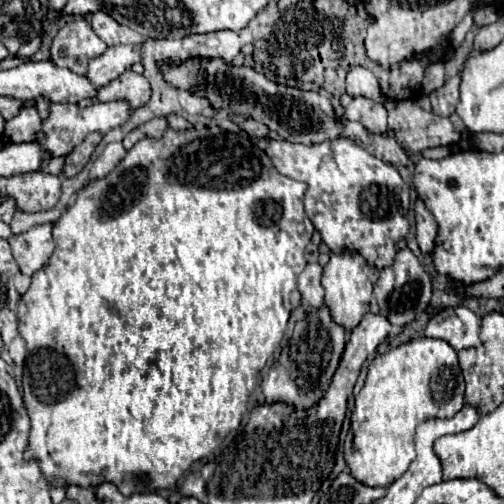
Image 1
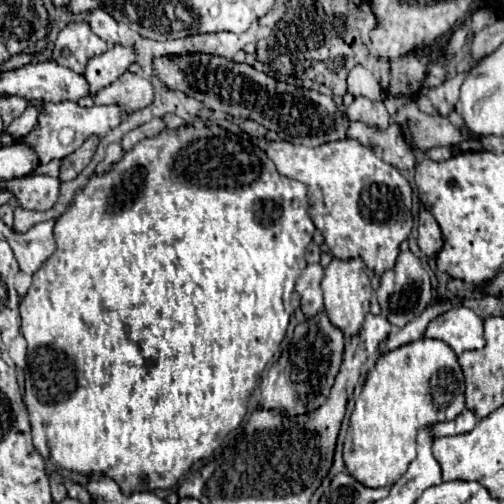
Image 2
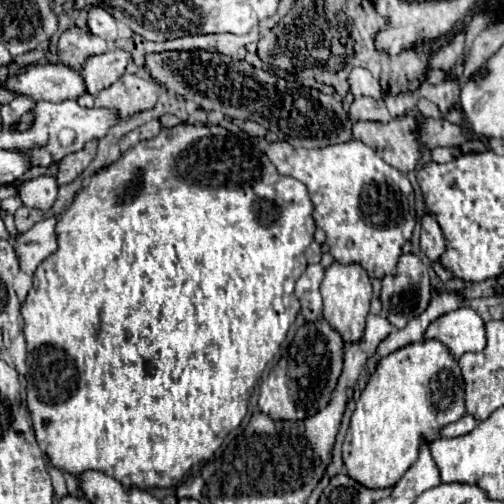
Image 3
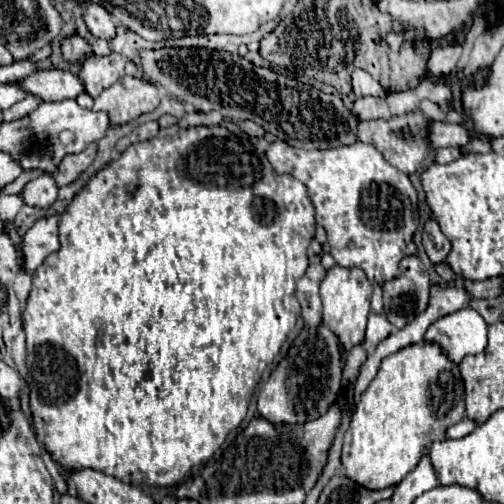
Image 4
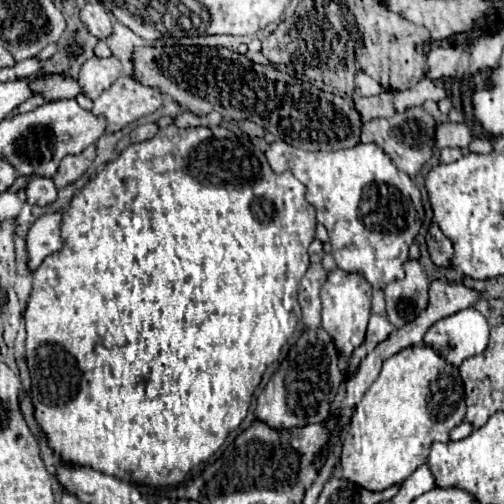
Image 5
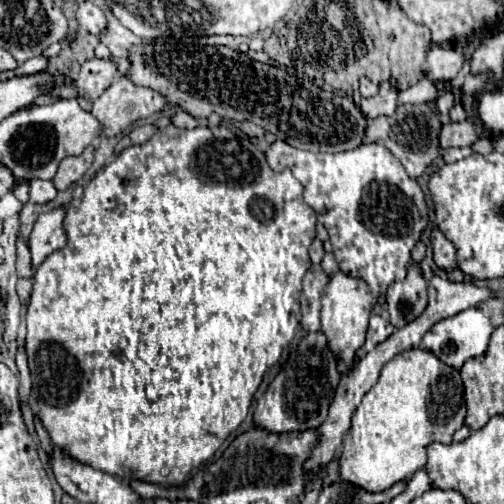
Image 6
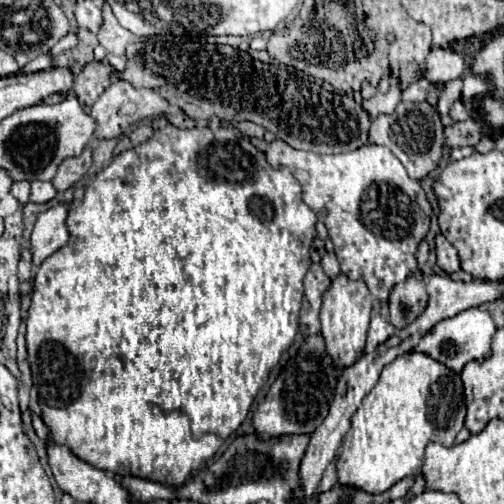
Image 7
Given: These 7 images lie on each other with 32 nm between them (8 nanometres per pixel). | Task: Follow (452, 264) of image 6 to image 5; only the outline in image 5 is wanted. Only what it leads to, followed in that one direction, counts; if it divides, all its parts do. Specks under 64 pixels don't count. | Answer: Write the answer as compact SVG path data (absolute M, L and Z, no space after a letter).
M432 222L426 232L426 248L436 266L450 266L452 260L452 242L442 234L442 230Z

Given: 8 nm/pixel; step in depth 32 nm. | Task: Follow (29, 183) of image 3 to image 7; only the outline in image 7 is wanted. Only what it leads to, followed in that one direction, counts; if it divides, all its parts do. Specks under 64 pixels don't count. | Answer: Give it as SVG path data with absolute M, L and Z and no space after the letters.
M34 180L34 182L32 182L32 190L30 190L30 202L44 204L44 202L52 200L54 196L56 196L56 188L52 186L52 182L42 182L42 180Z

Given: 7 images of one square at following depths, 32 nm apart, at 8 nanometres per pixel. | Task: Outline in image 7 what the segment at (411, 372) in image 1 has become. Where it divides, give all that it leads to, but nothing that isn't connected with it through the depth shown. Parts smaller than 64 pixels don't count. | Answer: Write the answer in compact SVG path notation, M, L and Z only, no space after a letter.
M406 352L392 360L378 384L364 396L352 416L352 428L338 458L338 482L380 494L406 476L420 472L428 442L452 446L466 418L460 374L444 368L424 352Z

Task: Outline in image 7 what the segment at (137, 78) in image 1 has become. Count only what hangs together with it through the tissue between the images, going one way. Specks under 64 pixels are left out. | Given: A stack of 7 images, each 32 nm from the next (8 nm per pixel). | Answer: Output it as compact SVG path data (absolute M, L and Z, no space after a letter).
M114 80L104 90L104 94L94 102L90 114L96 120L96 136L98 138L118 138L138 120L166 114L168 108L170 108L170 104L158 92L148 90L148 88L134 88L126 80Z

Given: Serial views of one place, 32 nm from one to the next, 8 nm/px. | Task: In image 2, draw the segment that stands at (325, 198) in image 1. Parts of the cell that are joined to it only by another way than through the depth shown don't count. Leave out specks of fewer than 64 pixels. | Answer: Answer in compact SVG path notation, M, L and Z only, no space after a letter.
M344 138L332 144L322 144L316 148L296 146L284 140L270 142L266 148L268 158L274 162L282 176L300 180L308 186L308 214L314 226L322 232L330 254L336 258L362 258L370 270L382 274L394 268L396 256L400 252L400 242L404 242L412 230L412 188L408 180L390 164L382 162L370 148L356 140Z

